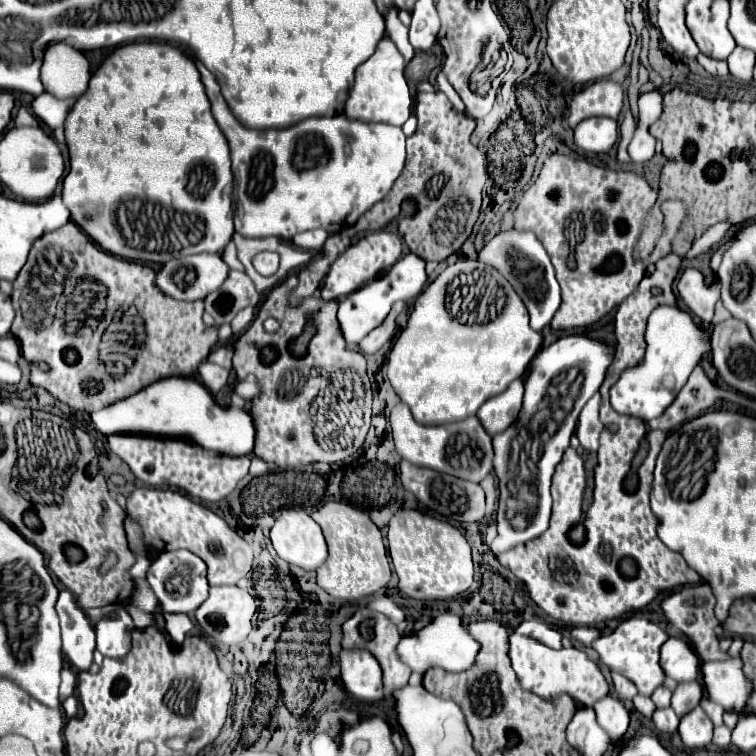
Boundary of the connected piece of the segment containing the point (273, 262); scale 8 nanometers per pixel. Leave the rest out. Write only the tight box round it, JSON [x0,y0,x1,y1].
[254,252,278,276]

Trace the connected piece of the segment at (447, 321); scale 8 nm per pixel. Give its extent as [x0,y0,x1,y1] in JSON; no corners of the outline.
[386,266,542,424]

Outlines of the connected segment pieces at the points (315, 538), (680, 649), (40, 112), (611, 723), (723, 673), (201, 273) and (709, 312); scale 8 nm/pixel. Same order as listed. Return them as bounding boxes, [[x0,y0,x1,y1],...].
[[270,508,328,570],[660,638,700,682],[32,92,76,130],[594,696,630,738],[702,662,752,712],[156,254,228,300],[678,268,720,324]]

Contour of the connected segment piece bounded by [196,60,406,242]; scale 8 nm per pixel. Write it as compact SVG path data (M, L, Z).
M196 60L196 66L202 74L202 82L206 86L208 100L212 104L212 114L224 132L230 144L232 156L232 172L236 178L236 210L234 210L234 226L242 236L278 236L282 240L292 240L296 234L322 228L328 234L336 234L340 230L350 228L372 204L382 200L392 188L394 180L400 176L406 150L406 136L402 128L390 124L366 124L354 122L348 118L332 116L332 118L306 118L306 122L298 122L298 126L282 128L282 130L254 130L242 126L226 106L220 84L214 74L206 70L206 66Z

